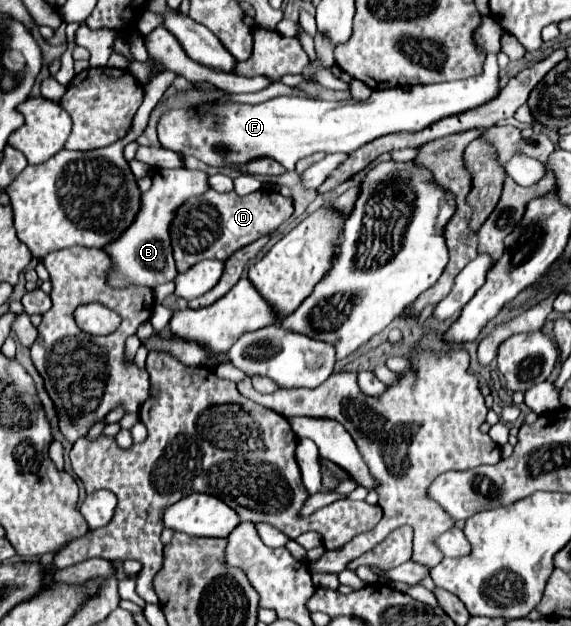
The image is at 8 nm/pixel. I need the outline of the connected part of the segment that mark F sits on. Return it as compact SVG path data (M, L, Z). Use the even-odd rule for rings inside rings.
M488 53L484 73L474 79L414 85L410 91L378 89L372 91L372 95L364 101L314 101L282 95L258 105L222 101L204 109L201 115L198 114L200 104L170 109L164 111L158 121L158 139L164 149L192 155L216 169L234 169L236 165L246 165L254 159L268 157L290 171L294 170L298 159L308 157L316 151L350 153L388 133L426 129L444 117L486 103L494 93L498 93L498 89L496 53ZM220 149L224 153L218 153Z

